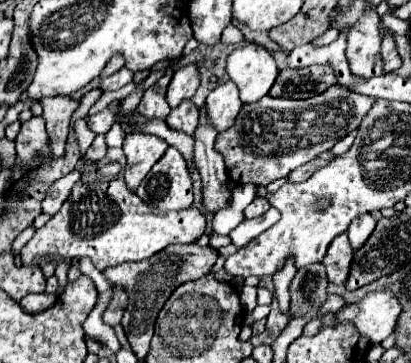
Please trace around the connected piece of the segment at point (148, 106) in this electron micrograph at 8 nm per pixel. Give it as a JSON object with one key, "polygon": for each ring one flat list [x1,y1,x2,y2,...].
{"polygon":[[167,68,165,74,151,86,143,92,141,96,141,102,137,106,137,112,147,116,147,118,161,118,165,120,167,114,171,112,169,104,167,104,167,98,165,98,165,92,167,92,167,86,171,82,171,76,173,76,173,68]]}

